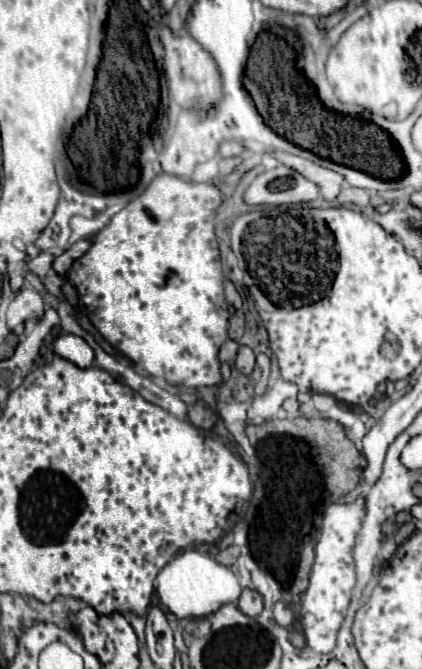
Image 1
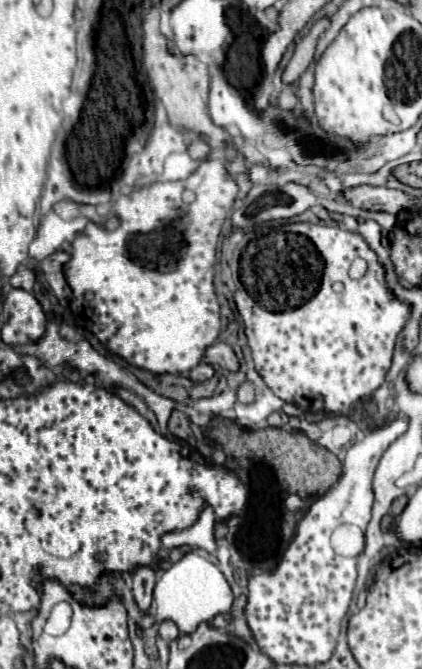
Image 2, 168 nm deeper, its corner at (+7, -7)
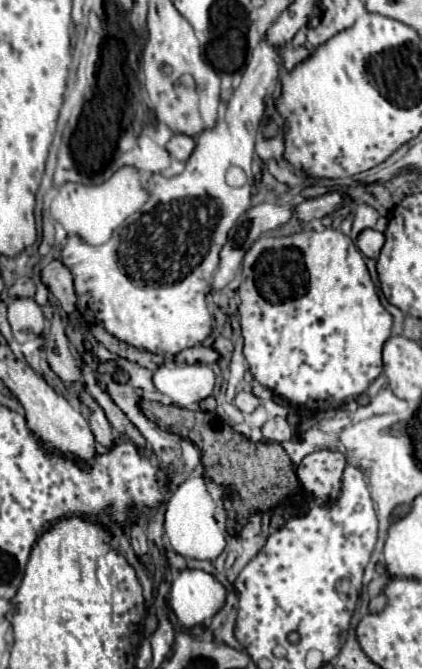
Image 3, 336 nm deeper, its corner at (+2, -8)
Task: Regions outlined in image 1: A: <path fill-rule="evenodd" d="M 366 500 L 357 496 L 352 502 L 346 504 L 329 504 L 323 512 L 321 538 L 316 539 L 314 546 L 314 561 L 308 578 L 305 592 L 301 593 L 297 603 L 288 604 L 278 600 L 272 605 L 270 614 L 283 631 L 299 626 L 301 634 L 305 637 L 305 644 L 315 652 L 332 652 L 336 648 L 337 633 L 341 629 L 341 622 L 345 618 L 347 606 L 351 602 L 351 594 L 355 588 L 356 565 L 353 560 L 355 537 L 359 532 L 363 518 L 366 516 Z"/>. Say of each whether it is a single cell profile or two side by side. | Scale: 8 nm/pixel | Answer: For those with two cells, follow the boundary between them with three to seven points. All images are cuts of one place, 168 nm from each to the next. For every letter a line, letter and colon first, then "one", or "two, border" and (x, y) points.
A: one

